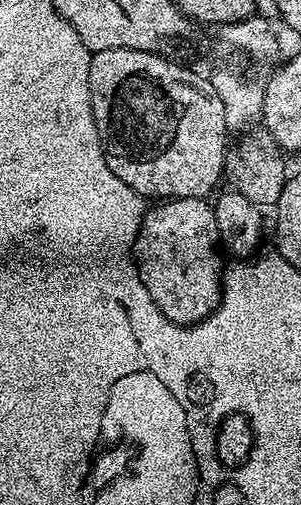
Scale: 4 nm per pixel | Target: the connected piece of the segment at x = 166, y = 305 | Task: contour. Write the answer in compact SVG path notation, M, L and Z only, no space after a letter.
M176 197L155 205L147 208L136 242L138 274L169 321L197 325L218 308L224 288L216 215L211 202L200 197Z

